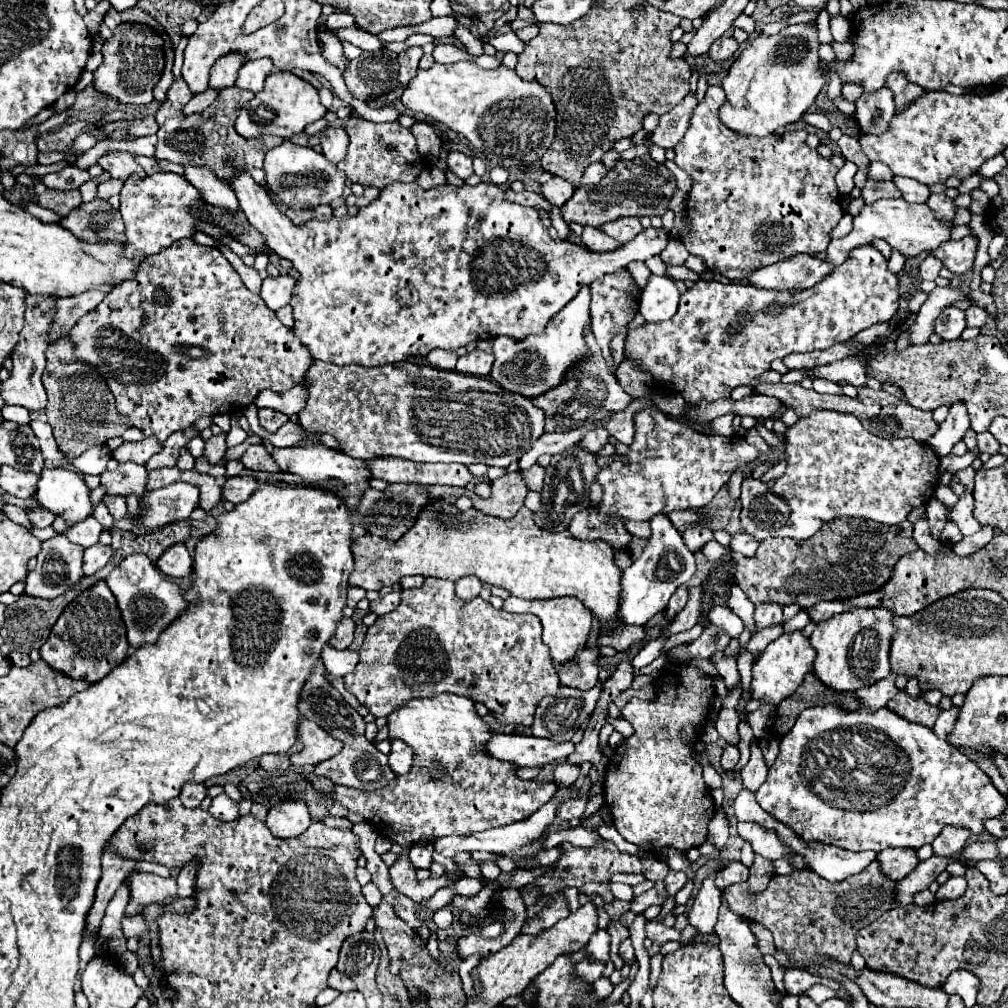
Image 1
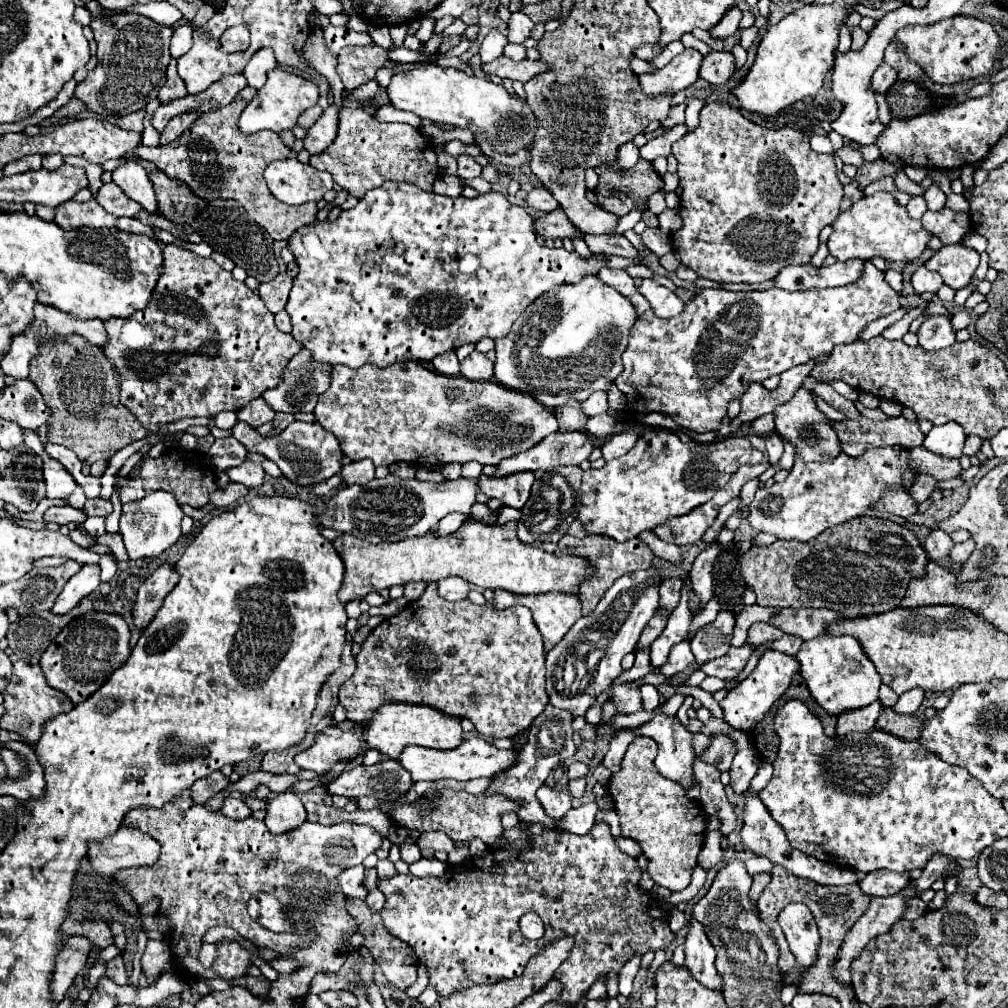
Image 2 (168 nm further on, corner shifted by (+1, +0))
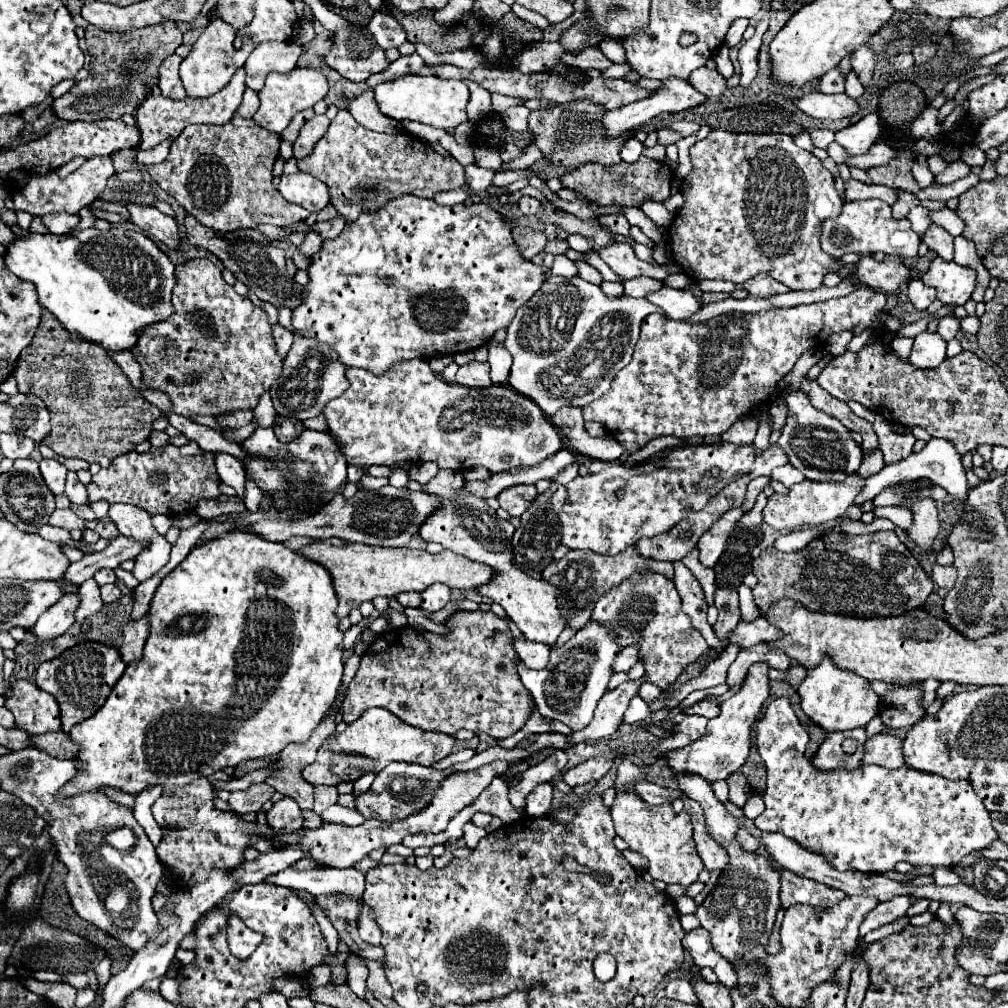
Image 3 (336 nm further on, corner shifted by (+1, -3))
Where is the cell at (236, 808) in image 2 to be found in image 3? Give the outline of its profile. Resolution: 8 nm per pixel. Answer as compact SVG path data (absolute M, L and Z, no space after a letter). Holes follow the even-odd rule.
M256 783L244 791L234 791L232 797L228 799L228 805L232 807L234 813L244 815L250 811L260 811L260 807L276 793L276 789L272 789L268 783Z

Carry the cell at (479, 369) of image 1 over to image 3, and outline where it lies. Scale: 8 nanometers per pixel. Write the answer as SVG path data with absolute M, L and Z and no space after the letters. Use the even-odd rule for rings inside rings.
M470 361L466 365L462 365L456 373L456 383L464 385L464 387L490 387L492 379L490 379L490 365L484 361Z

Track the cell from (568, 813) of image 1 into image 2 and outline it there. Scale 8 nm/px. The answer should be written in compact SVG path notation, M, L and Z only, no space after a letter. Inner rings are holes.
M544 784L544 786L540 786L536 796L552 820L560 820L572 808L572 798L566 790L556 790L556 788L550 788Z

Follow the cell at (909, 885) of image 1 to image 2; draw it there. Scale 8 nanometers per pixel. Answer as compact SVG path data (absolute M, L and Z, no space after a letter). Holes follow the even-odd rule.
M908 886L890 898L874 898L870 902L868 910L862 914L862 918L858 918L858 922L852 926L852 930L848 930L848 934L840 946L840 952L834 962L834 972L832 972L836 982L846 984L846 986L852 984L852 980L850 980L852 960L860 956L860 952L872 938L888 932L892 928L892 924L900 920L900 916L906 910L904 904L912 896L916 896L916 890L912 886Z

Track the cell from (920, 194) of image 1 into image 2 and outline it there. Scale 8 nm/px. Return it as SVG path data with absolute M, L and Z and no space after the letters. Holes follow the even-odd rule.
M914 196L914 198L908 202L906 210L908 210L908 216L910 216L910 218L920 220L922 214L926 212L926 202L924 202L924 198L922 198L922 196Z

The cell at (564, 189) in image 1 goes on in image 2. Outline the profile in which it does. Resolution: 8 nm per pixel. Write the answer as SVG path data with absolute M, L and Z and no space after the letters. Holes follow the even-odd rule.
M538 186L532 192L528 192L526 204L528 204L528 208L534 208L538 212L552 212L552 210L556 210L560 206L556 202L556 198L544 186Z

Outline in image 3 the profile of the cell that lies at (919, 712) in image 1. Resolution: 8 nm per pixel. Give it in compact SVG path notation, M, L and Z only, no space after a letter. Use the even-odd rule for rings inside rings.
M882 731L882 733L876 733L874 737L870 737L864 745L862 765L870 765L870 763L878 763L878 765L884 765L890 769L900 767L904 763L902 739L888 731Z

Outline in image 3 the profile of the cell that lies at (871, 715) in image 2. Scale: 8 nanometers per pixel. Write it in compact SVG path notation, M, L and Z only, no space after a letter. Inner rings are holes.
M864 727L850 729L850 731L834 731L834 733L828 733L826 741L816 751L812 763L818 769L834 769L834 767L854 769L854 767L860 767L862 765L862 755L864 755L864 743L866 741L868 741L868 737L866 737L866 729ZM846 739L858 741L856 753L842 753L842 743Z

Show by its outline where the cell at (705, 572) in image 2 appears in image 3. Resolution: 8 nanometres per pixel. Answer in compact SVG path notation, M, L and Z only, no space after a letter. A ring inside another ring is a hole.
M738 507L738 509L732 509L728 513L724 513L714 525L712 529L708 529L700 541L698 541L698 549L700 549L700 563L708 569L712 569L718 561L718 557L722 555L724 551L724 545L726 545L726 539L728 535L736 529L736 521L744 515L744 511Z

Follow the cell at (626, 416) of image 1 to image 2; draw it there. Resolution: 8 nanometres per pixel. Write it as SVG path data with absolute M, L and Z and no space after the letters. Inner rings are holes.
M600 414L600 416L592 416L588 418L586 422L586 430L592 434L592 436L598 436L598 438L606 438L612 428L616 426L616 418L610 416L610 414Z

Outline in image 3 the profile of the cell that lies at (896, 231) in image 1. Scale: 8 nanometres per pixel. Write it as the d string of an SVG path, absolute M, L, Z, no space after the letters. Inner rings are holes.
M866 199L866 201L848 201L844 203L842 213L836 219L828 219L822 225L822 249L832 257L842 257L848 253L874 255L878 251L900 257L914 259L918 257L920 237L912 231L908 219L894 219L890 205L882 199Z

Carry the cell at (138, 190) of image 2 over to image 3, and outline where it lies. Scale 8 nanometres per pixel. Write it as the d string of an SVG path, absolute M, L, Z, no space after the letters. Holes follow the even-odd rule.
M128 203L130 219L138 227L142 227L148 235L164 241L170 249L178 249L178 227L170 215L164 215L152 205L138 205L138 203Z

